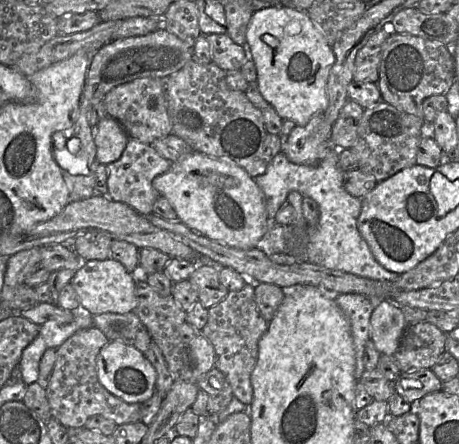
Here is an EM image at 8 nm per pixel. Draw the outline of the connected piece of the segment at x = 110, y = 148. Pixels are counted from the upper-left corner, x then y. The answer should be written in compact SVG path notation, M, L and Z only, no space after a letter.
M110 116L100 120L94 135L96 161L104 165L117 161L128 140L128 134L117 120Z

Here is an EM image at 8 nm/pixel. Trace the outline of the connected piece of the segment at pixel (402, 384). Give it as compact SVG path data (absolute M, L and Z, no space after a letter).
M419 369L401 373L394 382L394 387L396 393L412 405L412 410L415 410L415 405L423 396L441 391L442 384L431 369Z

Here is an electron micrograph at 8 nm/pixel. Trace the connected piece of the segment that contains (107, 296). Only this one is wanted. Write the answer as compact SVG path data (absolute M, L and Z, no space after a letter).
M111 258L82 261L82 266L76 270L71 280L81 308L92 315L134 312L137 306L136 282L136 276L128 272L120 262Z

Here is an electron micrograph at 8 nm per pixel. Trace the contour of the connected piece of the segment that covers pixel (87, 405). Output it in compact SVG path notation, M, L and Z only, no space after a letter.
M96 327L75 332L56 349L56 361L46 388L52 417L67 428L82 428L93 416L103 416L117 426L141 422L141 403L126 403L100 383L97 357L110 340Z

